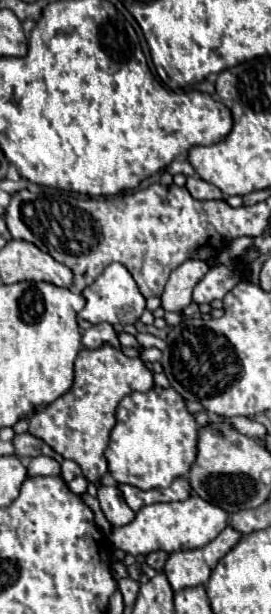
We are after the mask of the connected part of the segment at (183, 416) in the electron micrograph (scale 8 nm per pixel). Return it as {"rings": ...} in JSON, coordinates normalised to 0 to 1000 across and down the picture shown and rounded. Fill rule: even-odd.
{"rings":[[[557,632],[550,638],[491,638],[461,645],[432,664],[432,691],[410,700],[410,717],[387,733],[395,762],[439,788],[483,788],[520,798],[624,795],[661,775],[683,775],[720,752],[727,736],[727,687],[712,674],[690,671],[683,651],[638,632]]]}

